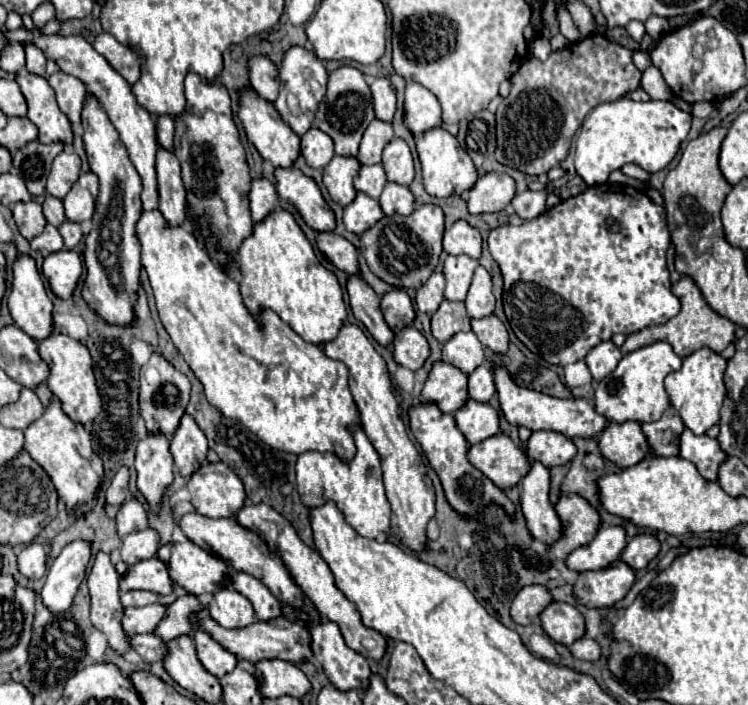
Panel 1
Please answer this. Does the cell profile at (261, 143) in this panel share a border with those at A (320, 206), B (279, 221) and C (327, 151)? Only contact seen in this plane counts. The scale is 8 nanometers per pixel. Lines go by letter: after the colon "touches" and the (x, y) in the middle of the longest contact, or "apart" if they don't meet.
A: touches (283, 167)
B: apart
C: touches (300, 144)

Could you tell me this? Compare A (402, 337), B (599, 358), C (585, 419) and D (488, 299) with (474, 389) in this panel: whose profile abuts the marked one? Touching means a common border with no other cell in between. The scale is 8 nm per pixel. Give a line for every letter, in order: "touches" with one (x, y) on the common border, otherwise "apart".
A: apart
B: apart
C: touches (493, 378)
D: apart

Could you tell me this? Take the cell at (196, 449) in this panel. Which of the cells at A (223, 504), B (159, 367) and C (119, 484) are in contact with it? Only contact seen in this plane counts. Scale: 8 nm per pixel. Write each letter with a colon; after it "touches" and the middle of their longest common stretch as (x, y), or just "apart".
A: touches (196, 470)
B: touches (178, 426)
C: apart

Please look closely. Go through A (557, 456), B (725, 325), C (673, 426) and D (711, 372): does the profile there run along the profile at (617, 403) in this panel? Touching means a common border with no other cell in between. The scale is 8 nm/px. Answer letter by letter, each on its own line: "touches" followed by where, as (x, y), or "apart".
A: apart
B: touches (655, 342)
C: touches (658, 418)
D: touches (664, 380)

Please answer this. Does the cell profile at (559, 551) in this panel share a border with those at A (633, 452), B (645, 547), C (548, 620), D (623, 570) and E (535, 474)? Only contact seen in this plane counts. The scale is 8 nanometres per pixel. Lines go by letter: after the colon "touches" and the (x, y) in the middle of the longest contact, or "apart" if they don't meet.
A: apart
B: apart
C: apart
D: apart
E: touches (560, 527)

